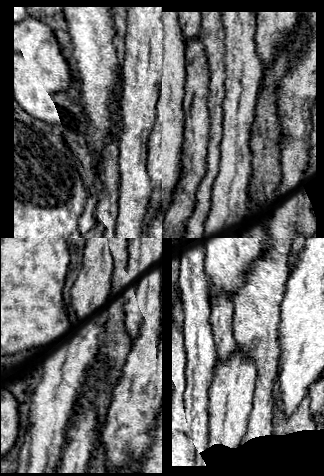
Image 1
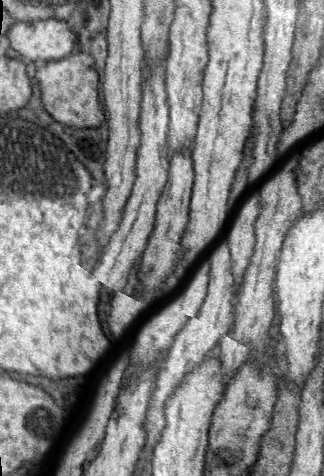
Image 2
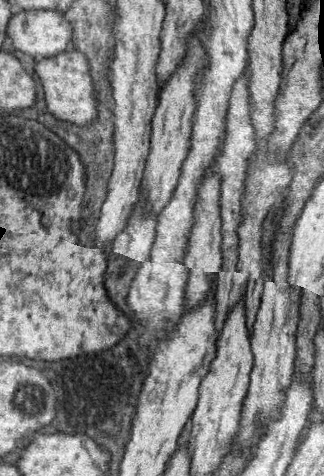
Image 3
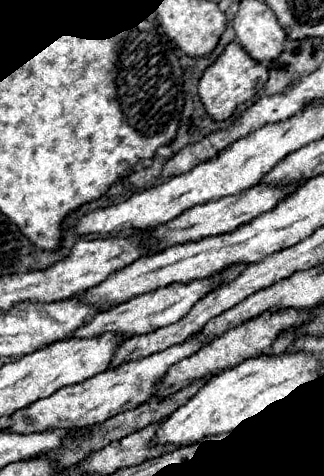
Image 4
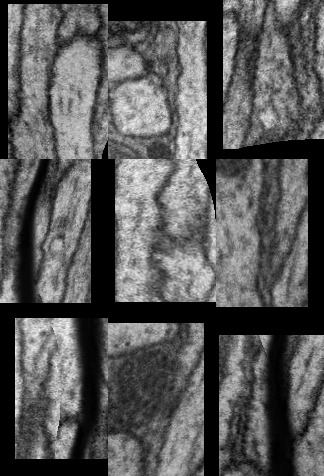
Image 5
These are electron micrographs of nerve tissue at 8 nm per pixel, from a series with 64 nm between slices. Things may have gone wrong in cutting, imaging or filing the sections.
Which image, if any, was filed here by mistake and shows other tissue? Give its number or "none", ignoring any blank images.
none

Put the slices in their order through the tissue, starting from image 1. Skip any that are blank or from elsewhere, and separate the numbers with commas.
1, 5, 2, 4, 3

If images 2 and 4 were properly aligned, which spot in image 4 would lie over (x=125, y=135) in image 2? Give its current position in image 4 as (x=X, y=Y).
(x=222, y=141)

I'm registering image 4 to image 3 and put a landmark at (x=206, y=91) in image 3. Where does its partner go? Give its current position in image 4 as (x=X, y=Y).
(x=312, y=202)

